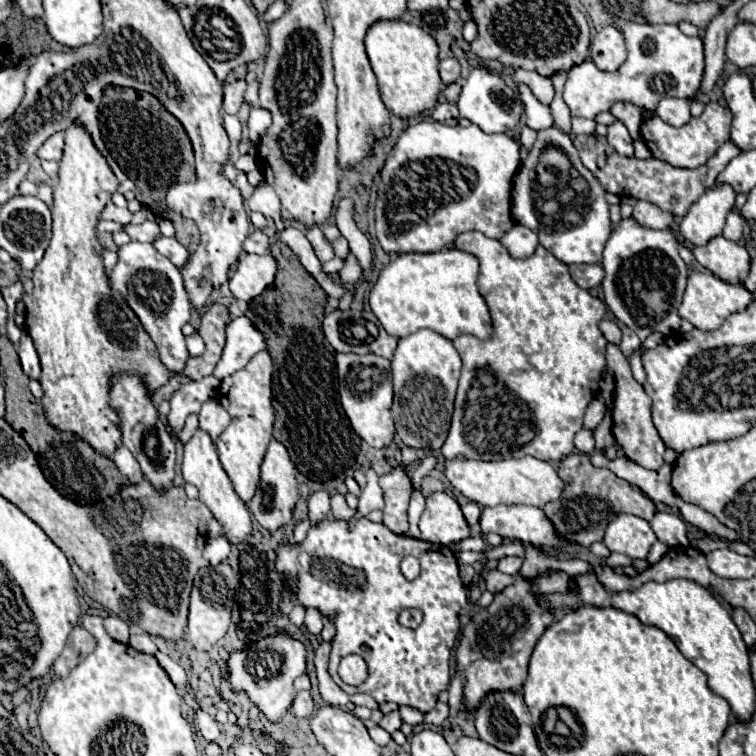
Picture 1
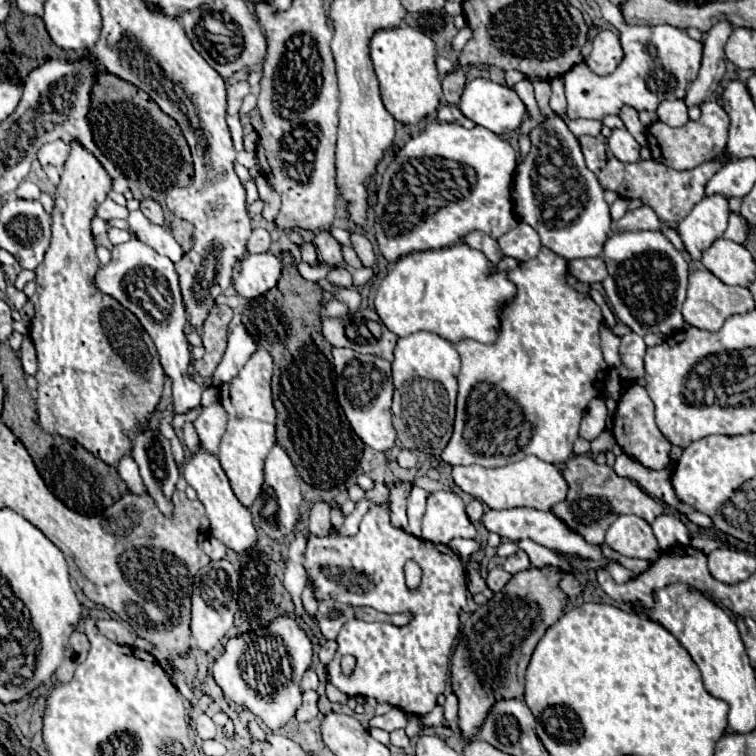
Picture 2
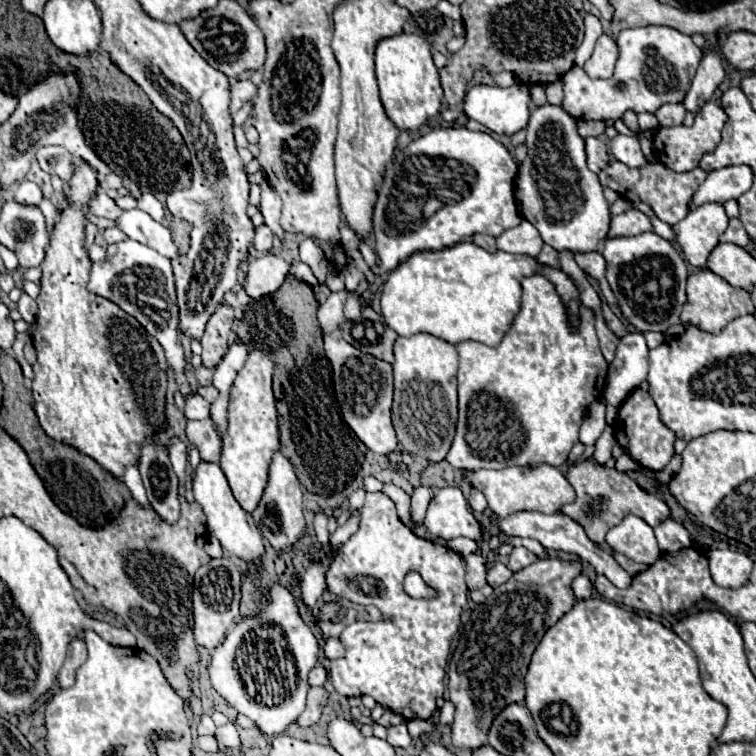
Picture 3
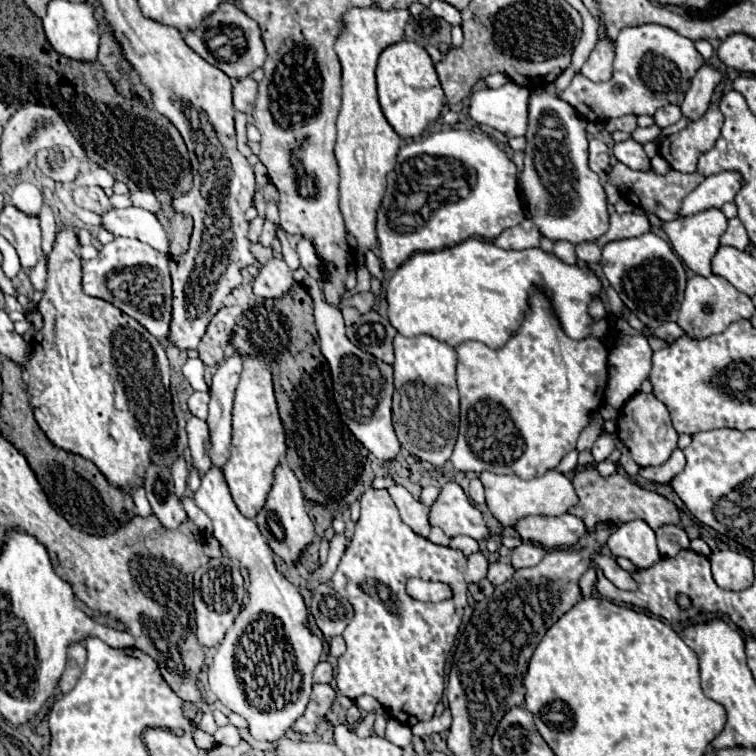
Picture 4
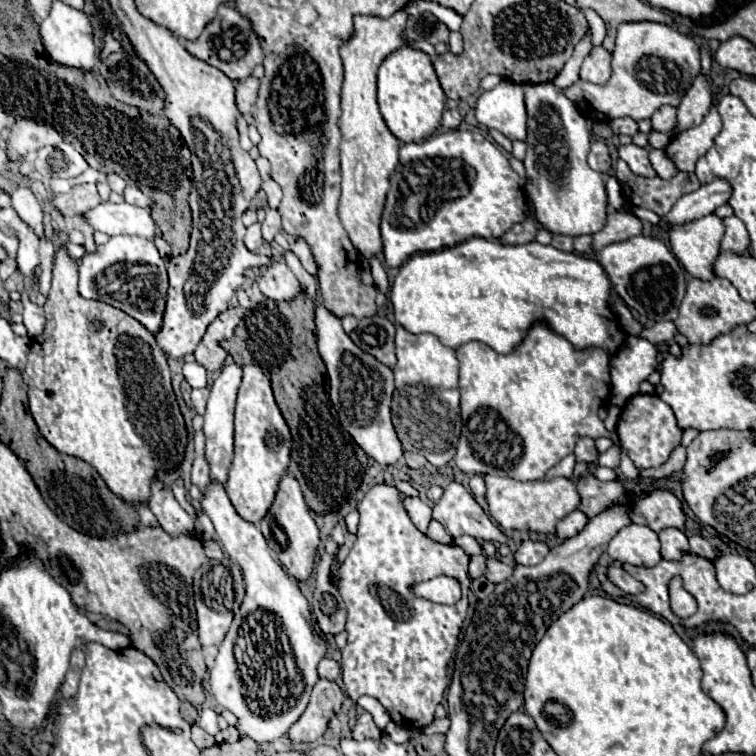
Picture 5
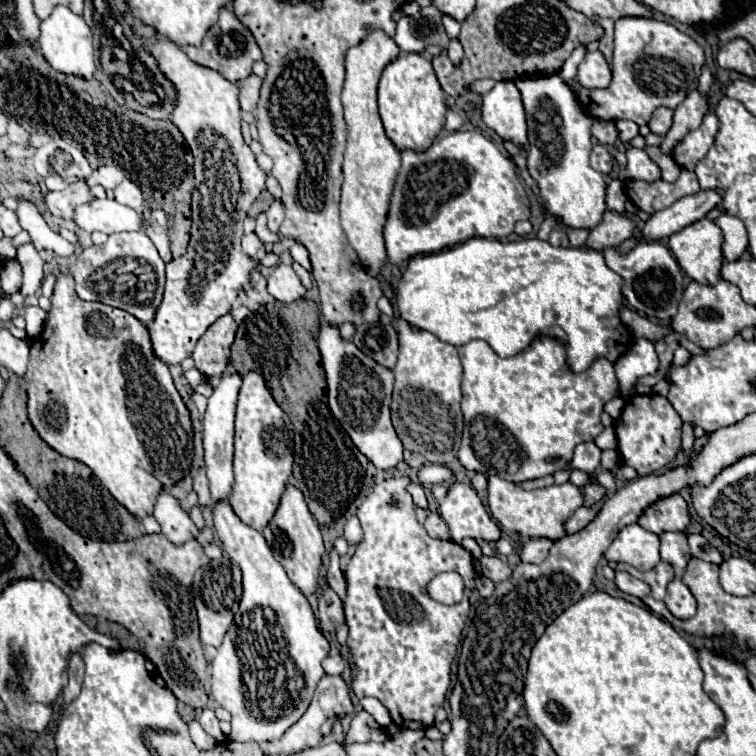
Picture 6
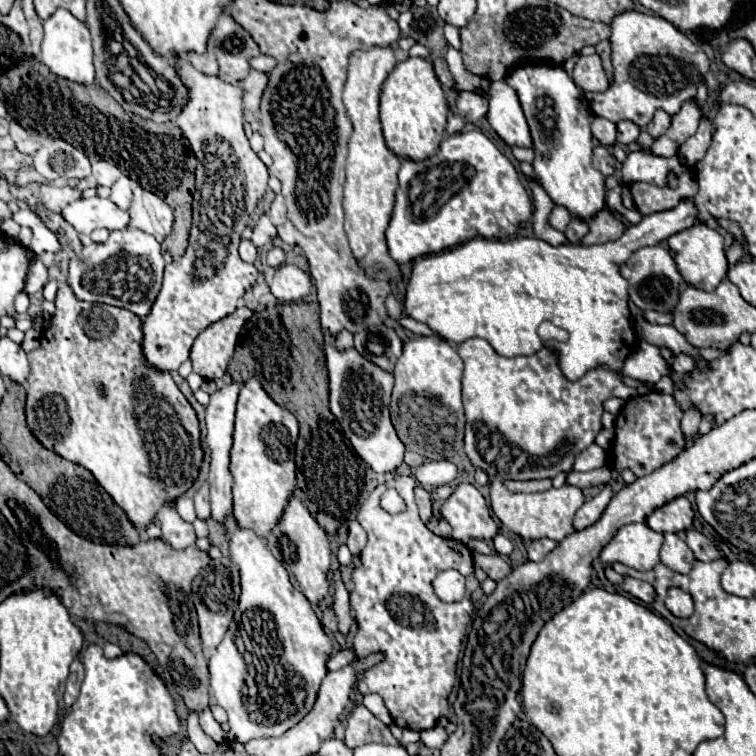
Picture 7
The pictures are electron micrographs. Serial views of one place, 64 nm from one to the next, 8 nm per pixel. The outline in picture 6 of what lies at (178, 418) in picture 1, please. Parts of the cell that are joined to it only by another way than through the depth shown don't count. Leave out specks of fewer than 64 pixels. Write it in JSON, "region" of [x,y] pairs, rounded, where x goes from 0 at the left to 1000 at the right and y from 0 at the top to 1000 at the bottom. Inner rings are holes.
{"region":[[[188,307],[146,310],[140,323],[108,331],[95,354],[95,365],[101,370],[101,386],[108,397],[130,397],[167,410],[188,429],[204,426],[217,392],[217,344],[201,317]]]}

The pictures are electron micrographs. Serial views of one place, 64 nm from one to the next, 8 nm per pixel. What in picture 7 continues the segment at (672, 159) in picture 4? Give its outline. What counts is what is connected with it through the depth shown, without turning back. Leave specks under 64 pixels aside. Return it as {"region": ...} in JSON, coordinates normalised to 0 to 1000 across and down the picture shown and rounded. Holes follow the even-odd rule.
{"region":[[[929,156],[926,159],[926,167],[921,172],[918,180],[913,180],[899,196],[897,196],[897,206],[899,212],[910,220],[910,222],[918,222],[923,212],[931,209],[934,198],[939,196],[939,188],[942,188],[942,180],[944,180],[944,161],[939,156]]]}

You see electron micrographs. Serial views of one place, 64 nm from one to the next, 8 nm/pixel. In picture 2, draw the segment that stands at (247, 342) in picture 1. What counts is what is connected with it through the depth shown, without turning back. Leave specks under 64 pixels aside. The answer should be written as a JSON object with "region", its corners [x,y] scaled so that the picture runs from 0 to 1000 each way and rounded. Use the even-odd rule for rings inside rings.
{"region":[[[312,429],[302,442],[302,460],[294,471],[283,492],[283,508],[291,511],[294,505],[307,503],[312,492],[328,479],[328,474],[341,463],[341,450],[323,434],[323,429]]]}

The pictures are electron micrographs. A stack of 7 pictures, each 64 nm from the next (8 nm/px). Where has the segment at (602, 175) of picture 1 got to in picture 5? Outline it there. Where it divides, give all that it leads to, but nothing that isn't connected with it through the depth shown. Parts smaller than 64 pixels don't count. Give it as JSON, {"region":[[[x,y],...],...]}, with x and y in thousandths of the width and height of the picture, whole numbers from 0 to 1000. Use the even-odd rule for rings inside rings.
{"region":[[[817,212],[812,233],[823,246],[825,262],[836,272],[857,275],[870,286],[881,286],[889,278],[889,272],[897,267],[897,262],[926,249],[926,238],[918,230],[897,228],[886,238],[876,238],[873,233],[852,235],[839,230],[831,222],[831,217],[825,217],[823,212]]]}

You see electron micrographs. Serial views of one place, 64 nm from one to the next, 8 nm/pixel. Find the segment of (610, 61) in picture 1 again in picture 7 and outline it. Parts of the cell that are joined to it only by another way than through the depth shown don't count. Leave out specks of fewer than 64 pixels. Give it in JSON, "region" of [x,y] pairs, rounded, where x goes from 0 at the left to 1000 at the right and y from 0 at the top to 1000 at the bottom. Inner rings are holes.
{"region":[[[791,71],[767,74],[757,95],[757,106],[765,116],[775,122],[799,122],[804,116],[804,101],[796,90],[796,79]]]}

